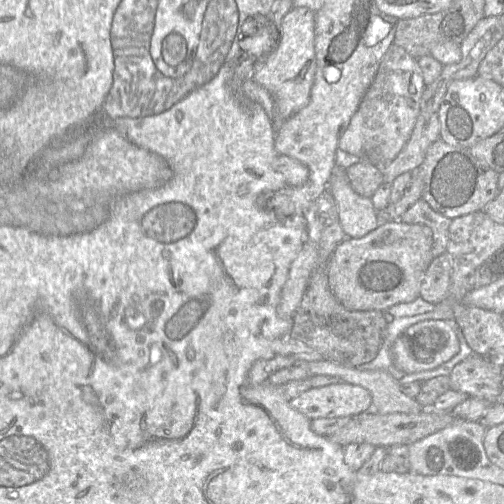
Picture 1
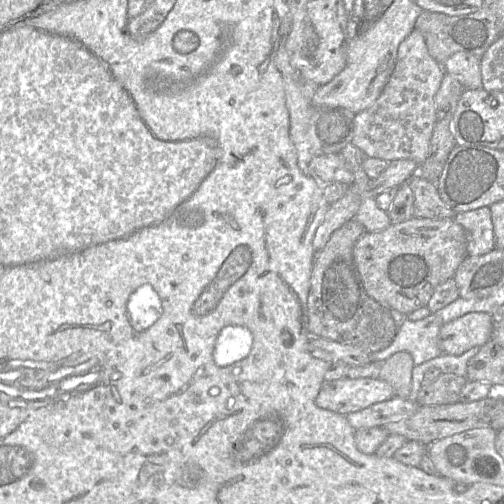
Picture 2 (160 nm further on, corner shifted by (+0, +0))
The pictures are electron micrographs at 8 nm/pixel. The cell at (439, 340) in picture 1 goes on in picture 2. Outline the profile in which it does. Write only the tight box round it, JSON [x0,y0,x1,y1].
[439,312,494,356]

